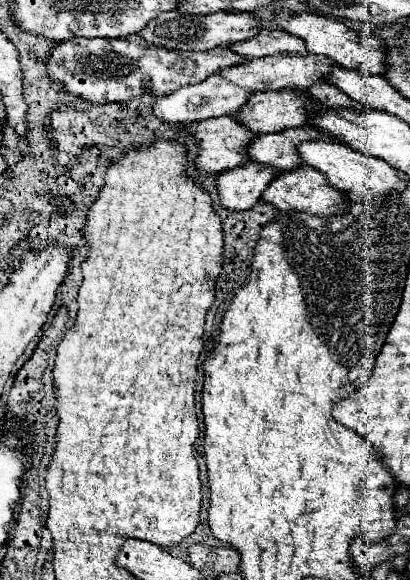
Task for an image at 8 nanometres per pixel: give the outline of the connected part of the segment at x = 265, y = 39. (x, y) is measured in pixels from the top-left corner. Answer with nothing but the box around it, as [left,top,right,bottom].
[228,30,308,60]

